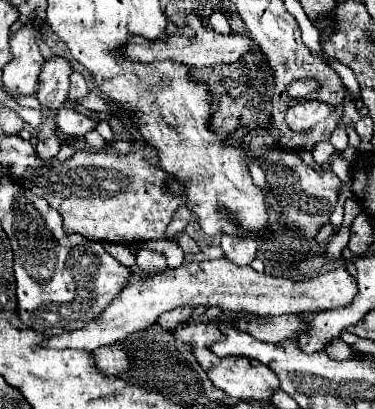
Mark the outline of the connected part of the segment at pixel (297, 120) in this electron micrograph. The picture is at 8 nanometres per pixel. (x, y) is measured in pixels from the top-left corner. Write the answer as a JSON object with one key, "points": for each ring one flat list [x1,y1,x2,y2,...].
{"points":[[307,100,307,102,299,102,299,104,291,106,285,114,285,120,293,132,301,134,301,132,309,130,311,126,315,126,317,122,327,120,335,112,337,112,337,108,331,104,325,104,325,102,315,102,315,108,309,108,309,100]]}

